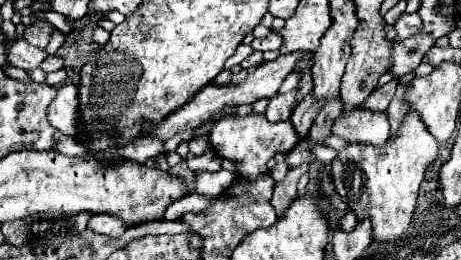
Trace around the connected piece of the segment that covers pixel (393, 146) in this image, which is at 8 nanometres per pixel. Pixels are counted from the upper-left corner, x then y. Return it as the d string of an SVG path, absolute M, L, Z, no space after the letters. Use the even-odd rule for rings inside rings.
M409 111L403 119L403 125L393 141L381 147L373 145L355 145L337 151L327 145L315 147L315 157L323 163L331 163L331 173L339 195L347 199L349 209L357 215L359 221L371 219L373 239L379 243L397 241L411 227L419 185L425 177L427 167L439 157L439 143L431 137L423 121L415 111ZM337 157L337 159L335 159Z

